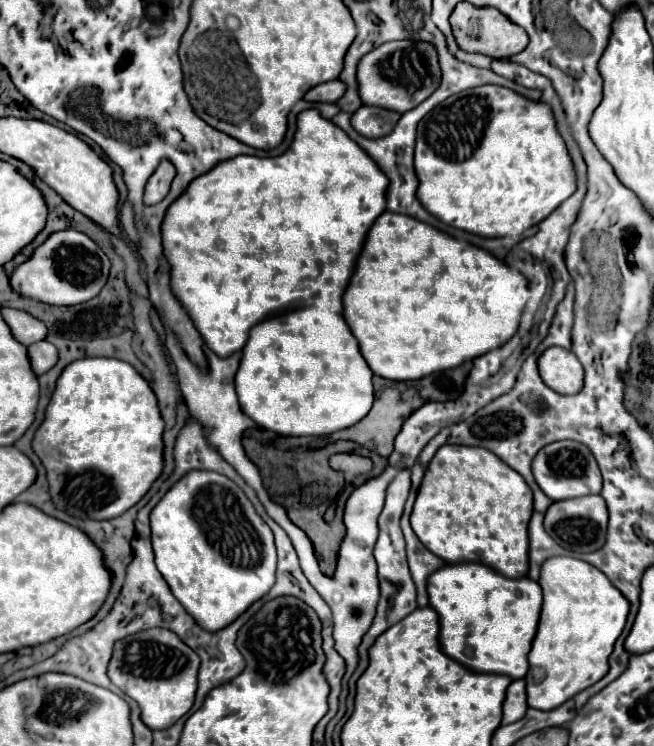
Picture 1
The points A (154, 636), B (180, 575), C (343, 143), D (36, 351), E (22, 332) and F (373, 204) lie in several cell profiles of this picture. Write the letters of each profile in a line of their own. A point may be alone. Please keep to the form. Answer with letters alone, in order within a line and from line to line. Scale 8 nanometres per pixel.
A
B
C F
D
E

